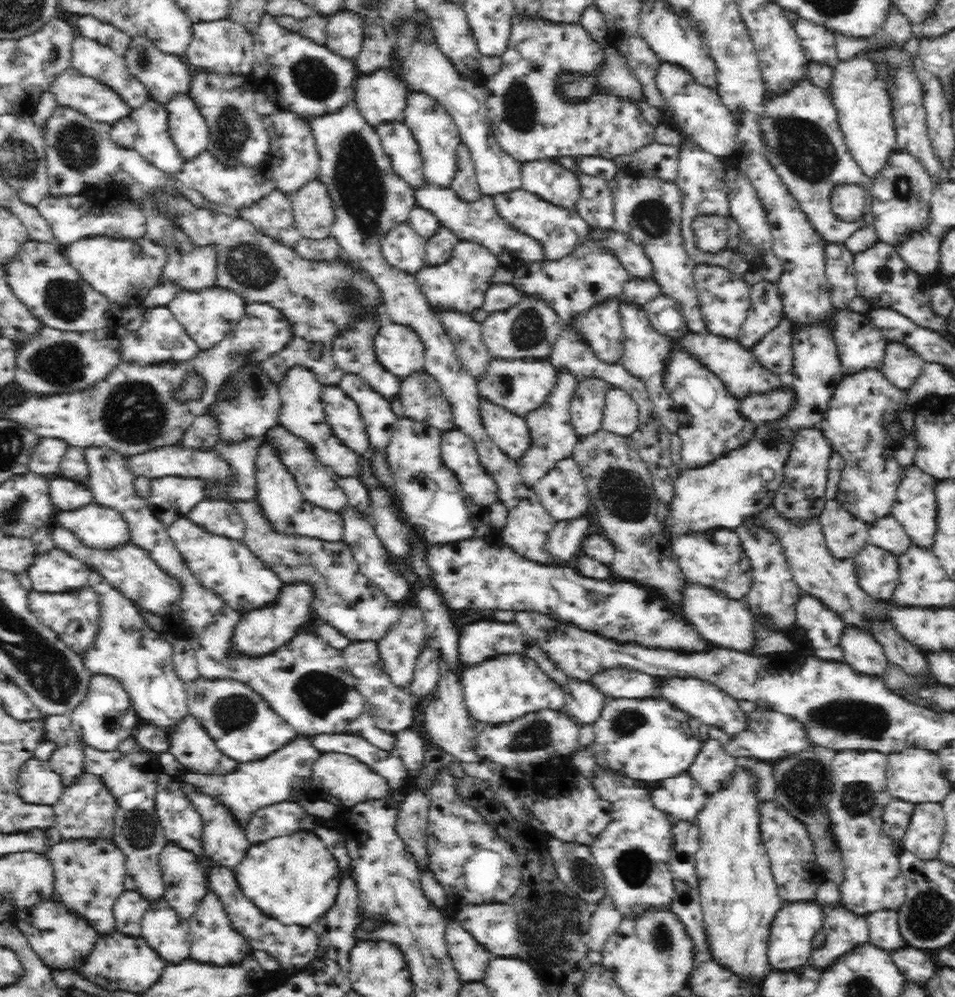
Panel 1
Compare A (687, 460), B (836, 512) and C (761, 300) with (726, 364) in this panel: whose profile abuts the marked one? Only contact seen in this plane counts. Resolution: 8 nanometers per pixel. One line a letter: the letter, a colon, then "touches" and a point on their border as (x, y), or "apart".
A: touches (708, 368)
B: apart
C: touches (741, 344)

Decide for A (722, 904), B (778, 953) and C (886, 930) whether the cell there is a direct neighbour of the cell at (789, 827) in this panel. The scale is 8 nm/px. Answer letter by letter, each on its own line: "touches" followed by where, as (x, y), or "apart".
A: touches (768, 854)
B: touches (799, 900)
C: apart

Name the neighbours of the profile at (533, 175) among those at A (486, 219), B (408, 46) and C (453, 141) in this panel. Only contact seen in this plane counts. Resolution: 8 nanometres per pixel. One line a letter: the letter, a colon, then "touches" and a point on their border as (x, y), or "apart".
A: apart
B: touches (520, 174)
C: apart

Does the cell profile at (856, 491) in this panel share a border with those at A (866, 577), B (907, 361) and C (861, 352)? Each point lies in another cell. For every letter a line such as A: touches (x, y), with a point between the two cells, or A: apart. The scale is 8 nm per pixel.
A: apart
B: touches (887, 378)
C: touches (861, 370)

